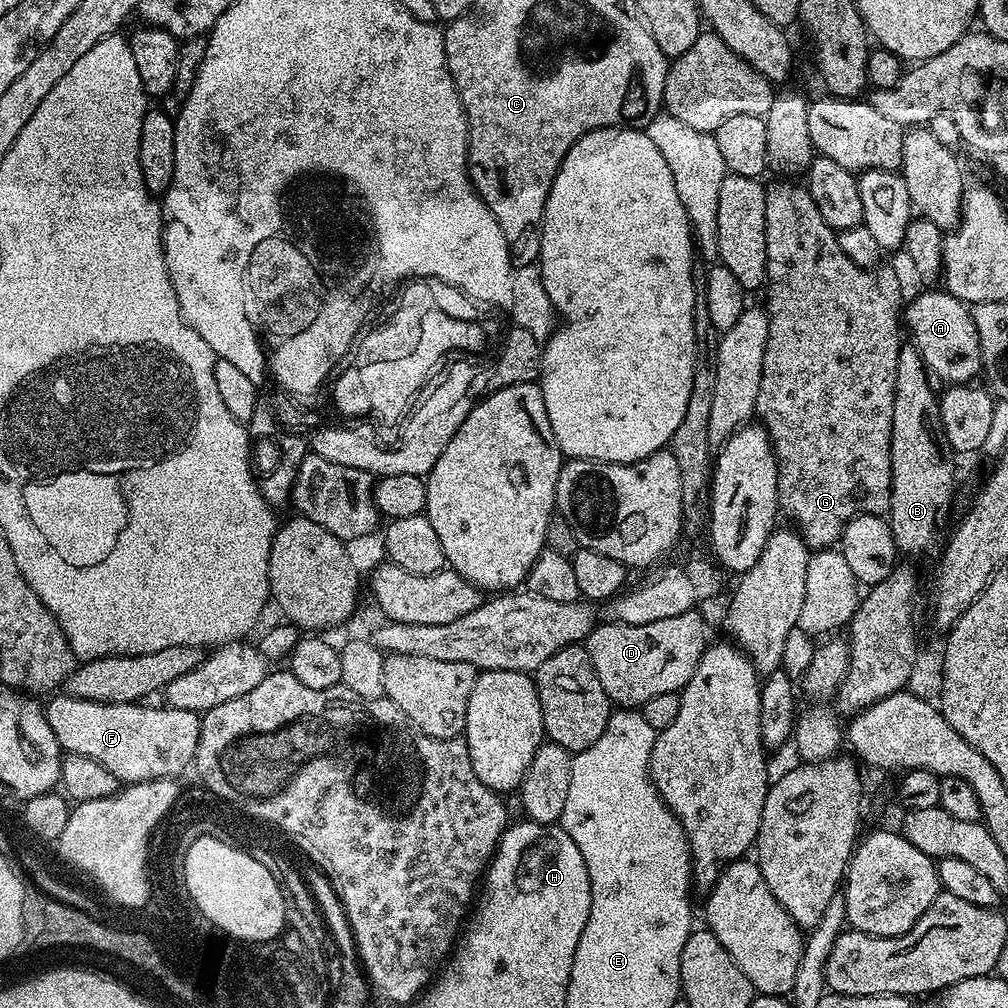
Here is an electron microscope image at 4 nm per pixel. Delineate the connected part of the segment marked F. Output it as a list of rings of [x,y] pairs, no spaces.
[[[56,694],[49,704],[46,704],[46,715],[50,724],[50,730],[54,732],[54,738],[58,738],[61,749],[65,753],[73,752],[74,754],[82,754],[86,758],[94,758],[94,762],[98,762],[102,766],[106,766],[106,770],[110,770],[110,774],[116,776],[117,781],[123,782],[125,785],[141,784],[144,780],[171,780],[180,778],[184,771],[193,767],[196,758],[196,747],[198,746],[198,734],[200,733],[200,716],[190,710],[178,710],[177,708],[169,708],[161,706],[161,708],[147,708],[147,703],[133,702],[131,704],[99,704],[93,700],[79,700],[67,694]]]

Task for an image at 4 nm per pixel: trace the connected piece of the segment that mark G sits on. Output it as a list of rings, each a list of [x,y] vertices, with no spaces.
[[[768,184],[766,198],[766,254],[768,255],[768,337],[762,358],[762,382],[758,386],[758,402],[755,415],[764,425],[772,443],[778,465],[779,511],[793,520],[795,531],[800,533],[805,544],[812,550],[828,550],[839,541],[844,527],[856,516],[879,516],[887,513],[888,499],[892,496],[892,467],[890,466],[890,438],[892,437],[892,415],[894,414],[894,374],[898,366],[898,354],[902,347],[902,300],[900,304],[900,280],[890,269],[860,268],[844,253],[837,233],[822,218],[814,198],[807,187],[800,184]]]

